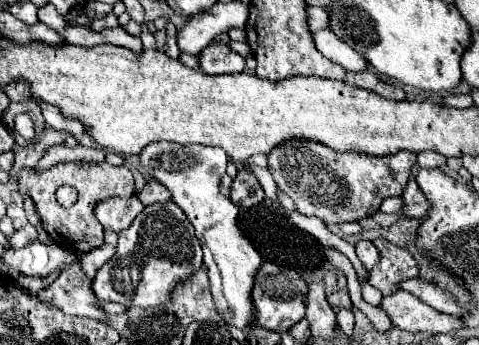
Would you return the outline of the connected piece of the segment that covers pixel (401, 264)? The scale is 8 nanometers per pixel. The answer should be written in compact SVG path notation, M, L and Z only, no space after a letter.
M381 237L375 239L373 245L379 249L379 263L369 271L369 283L383 295L395 293L399 281L417 277L417 263L407 249Z

